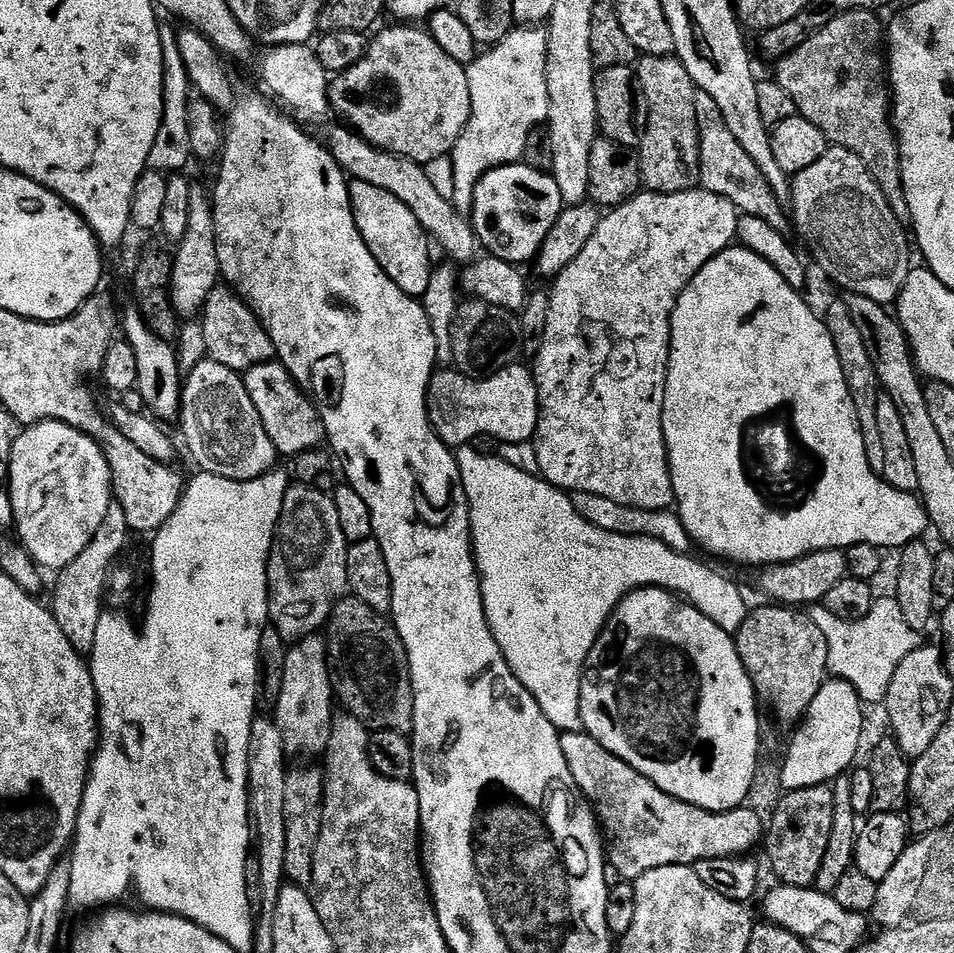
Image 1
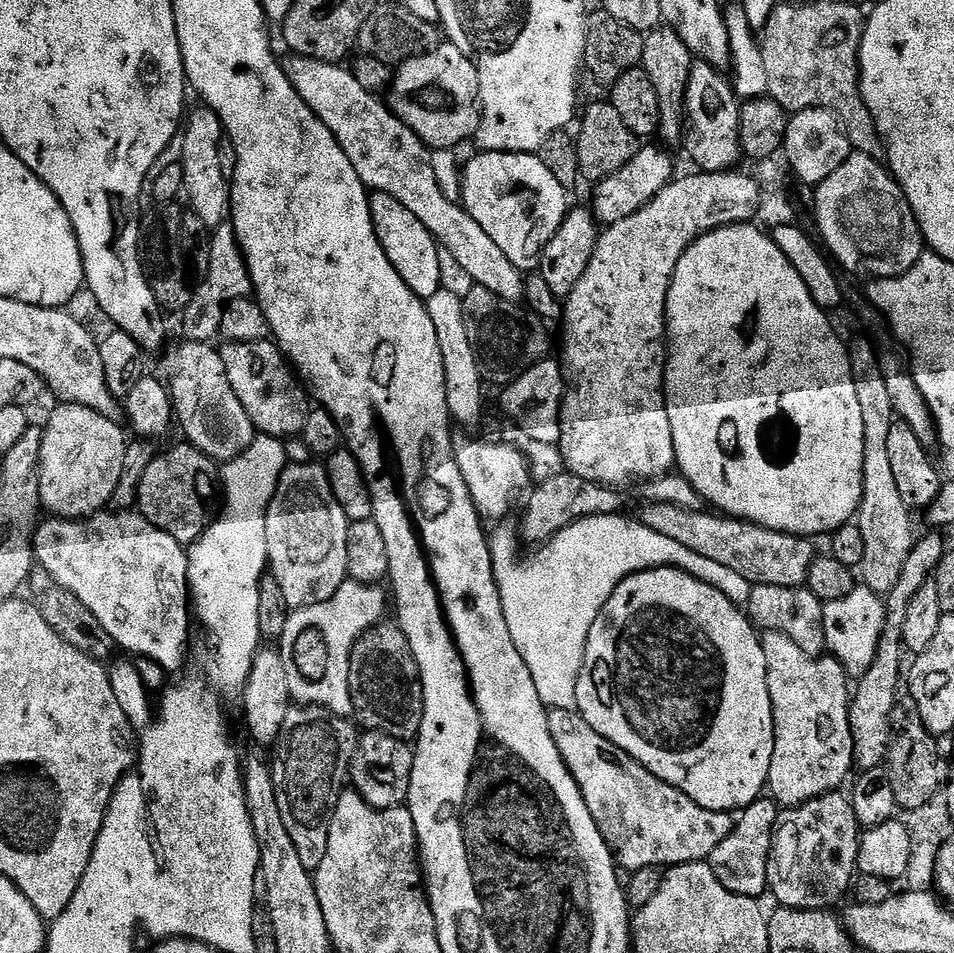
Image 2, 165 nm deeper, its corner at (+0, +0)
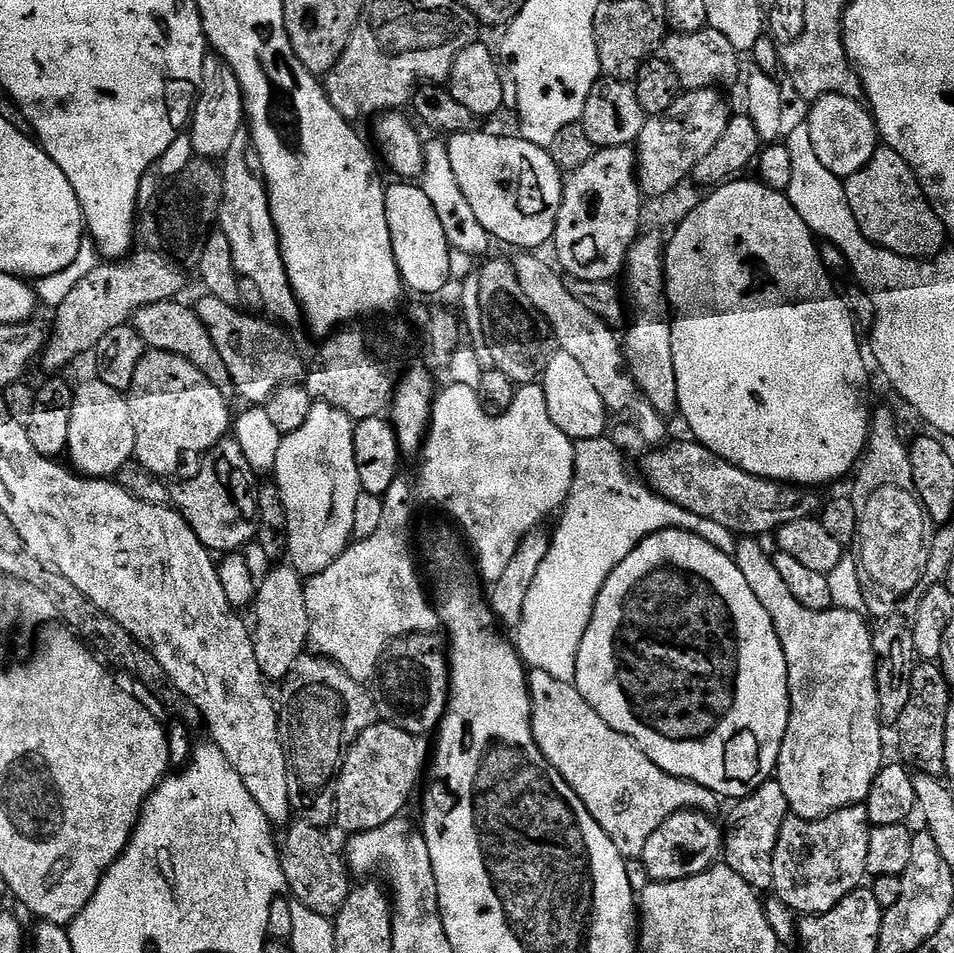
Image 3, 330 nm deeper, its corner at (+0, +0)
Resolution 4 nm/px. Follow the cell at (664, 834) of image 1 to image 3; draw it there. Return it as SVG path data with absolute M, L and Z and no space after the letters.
M533 671L528 676L528 697L532 699L532 736L536 739L539 755L552 763L551 771L561 776L572 787L572 792L584 803L597 829L610 841L613 848L625 858L643 857L646 842L671 816L685 810L704 814L714 803L712 793L699 784L678 780L653 764L631 740L612 731L604 719L581 698L575 687L559 684L545 672Z

